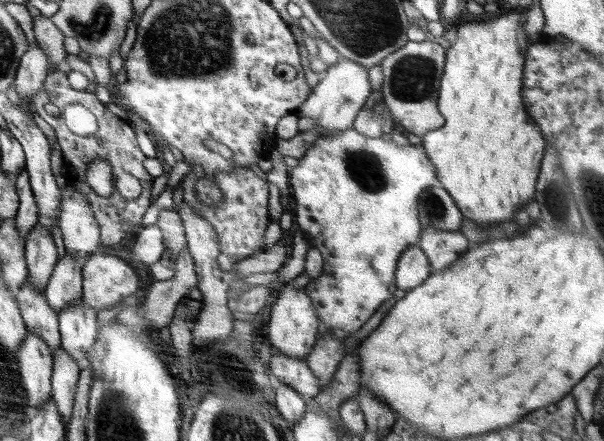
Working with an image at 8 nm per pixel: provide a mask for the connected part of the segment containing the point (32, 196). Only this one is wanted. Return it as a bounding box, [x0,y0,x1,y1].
[16,168,40,239]

